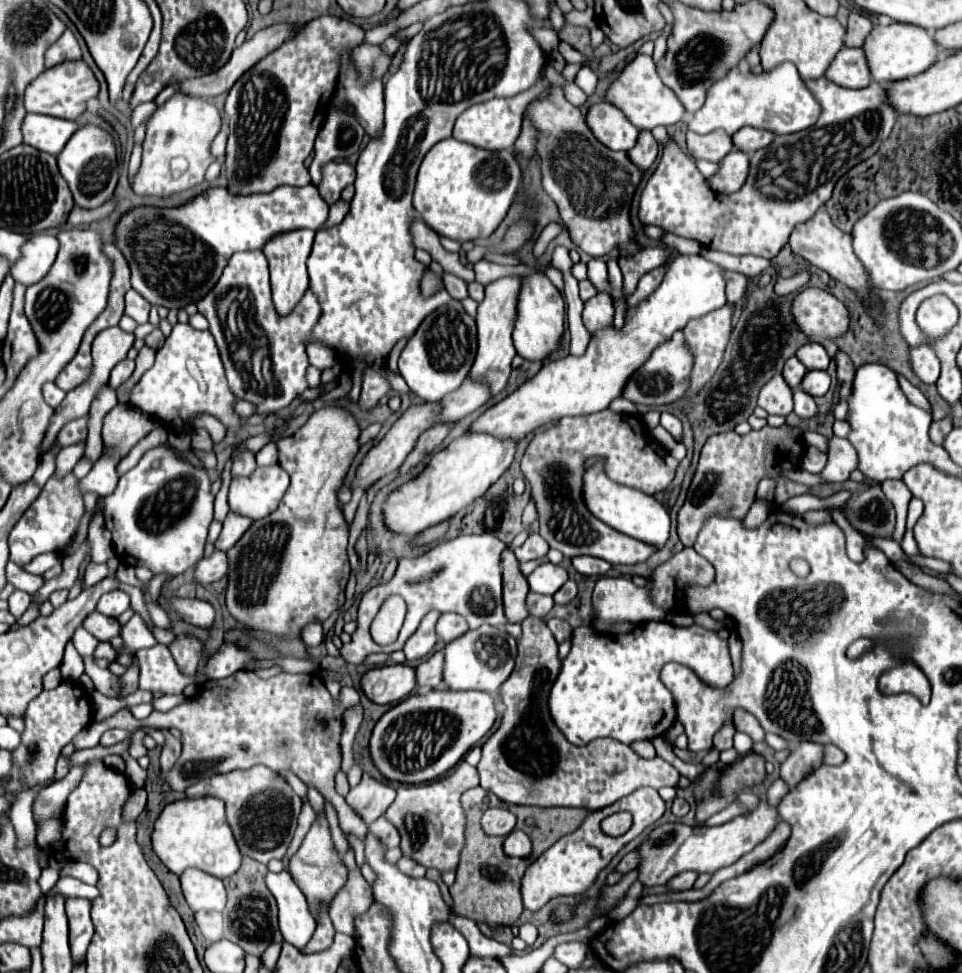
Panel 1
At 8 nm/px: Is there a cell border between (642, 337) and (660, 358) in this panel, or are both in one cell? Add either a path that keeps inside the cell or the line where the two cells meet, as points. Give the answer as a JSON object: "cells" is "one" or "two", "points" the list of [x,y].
{"cells":"two","points":[[621,396],[629,377],[643,366],[643,363],[649,359],[651,353],[659,345],[670,340],[675,331],[682,330]]}

